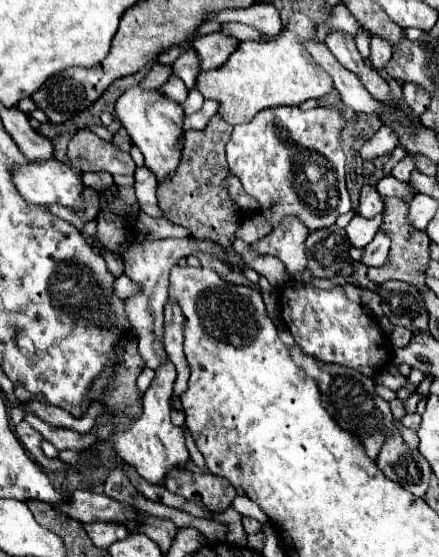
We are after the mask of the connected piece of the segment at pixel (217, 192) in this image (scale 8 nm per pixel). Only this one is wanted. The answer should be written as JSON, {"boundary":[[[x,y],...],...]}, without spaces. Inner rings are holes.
{"boundary":[[[216,114],[204,130],[186,132],[186,146],[182,148],[182,160],[174,174],[158,184],[158,206],[164,210],[166,218],[180,224],[192,232],[192,238],[206,238],[232,250],[234,232],[242,222],[238,206],[230,200],[222,180],[228,176],[226,162],[226,142],[230,140],[232,126]]]}

